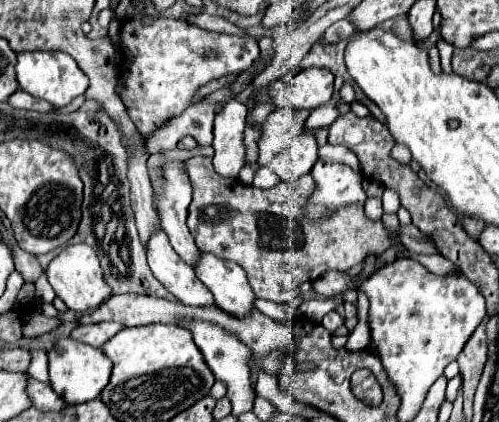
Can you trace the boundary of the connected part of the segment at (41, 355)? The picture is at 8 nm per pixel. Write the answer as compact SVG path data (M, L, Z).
M33 349L31 355L33 355L33 359L29 363L27 373L31 377L37 377L39 381L47 383L47 351L45 349Z

